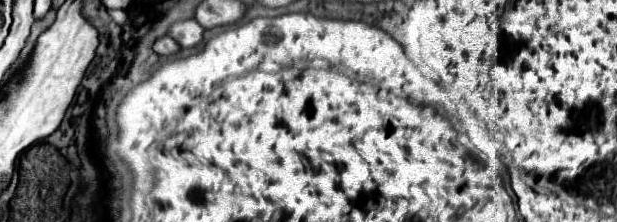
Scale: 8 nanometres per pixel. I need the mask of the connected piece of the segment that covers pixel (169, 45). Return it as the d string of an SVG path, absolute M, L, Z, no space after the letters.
M161 36L153 42L153 52L157 52L159 56L169 56L169 54L175 54L177 50L179 50L179 44L169 36Z

